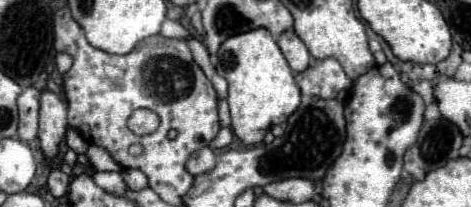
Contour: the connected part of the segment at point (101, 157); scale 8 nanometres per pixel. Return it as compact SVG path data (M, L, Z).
M90 145L88 151L86 151L88 159L92 161L94 169L96 171L120 171L122 167L108 155L108 151L104 151L102 147L96 147L96 145Z

